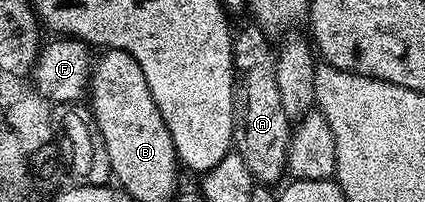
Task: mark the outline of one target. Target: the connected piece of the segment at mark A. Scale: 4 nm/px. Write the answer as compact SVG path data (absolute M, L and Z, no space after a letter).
M250 22L233 35L233 130L234 148L257 183L272 186L286 174L287 146L292 122L281 105L277 89L275 51L269 37Z

